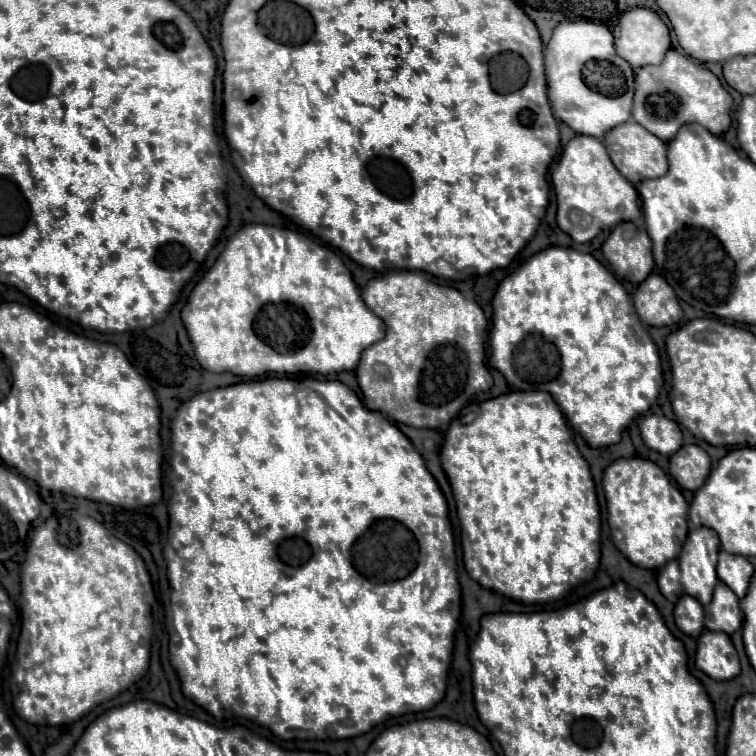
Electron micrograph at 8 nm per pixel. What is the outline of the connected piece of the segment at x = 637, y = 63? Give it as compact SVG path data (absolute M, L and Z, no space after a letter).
M635 7L635 9L629 9L627 13L623 13L623 17L619 19L613 33L615 33L617 55L623 57L633 69L661 63L665 53L671 47L667 25L663 23L663 19L657 13L653 13L651 9L645 9L645 7Z

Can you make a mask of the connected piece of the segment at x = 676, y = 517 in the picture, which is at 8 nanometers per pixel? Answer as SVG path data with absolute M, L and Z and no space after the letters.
M641 457L617 459L603 473L603 489L613 543L633 565L659 569L677 559L687 539L689 505L659 465Z

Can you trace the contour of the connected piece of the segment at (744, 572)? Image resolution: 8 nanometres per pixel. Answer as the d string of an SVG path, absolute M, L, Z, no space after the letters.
M719 551L719 563L717 563L717 575L719 579L729 585L731 589L737 589L735 595L743 599L749 589L749 580L755 570L755 565L747 558L733 555L727 551Z

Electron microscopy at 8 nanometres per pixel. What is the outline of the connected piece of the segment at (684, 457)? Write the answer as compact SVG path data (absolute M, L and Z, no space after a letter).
M683 445L681 451L671 455L671 477L679 483L679 487L687 491L697 491L711 473L709 455L697 445Z

